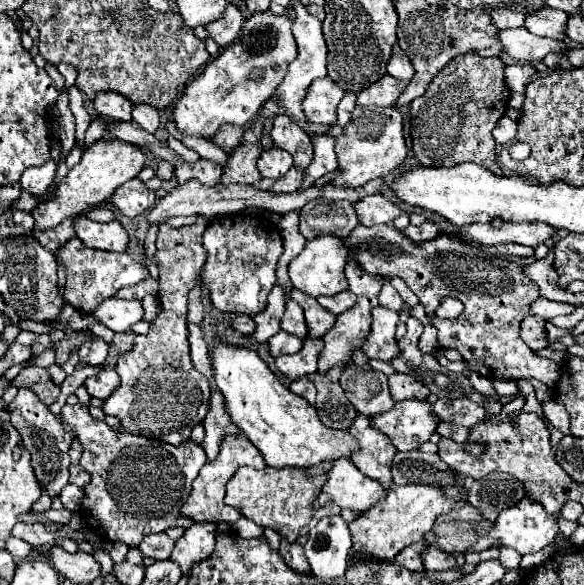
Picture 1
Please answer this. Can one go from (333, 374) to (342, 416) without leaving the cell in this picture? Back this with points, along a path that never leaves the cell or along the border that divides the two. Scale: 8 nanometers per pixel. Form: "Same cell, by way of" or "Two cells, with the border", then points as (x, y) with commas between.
Same cell, by way of (326, 383), (335, 394)

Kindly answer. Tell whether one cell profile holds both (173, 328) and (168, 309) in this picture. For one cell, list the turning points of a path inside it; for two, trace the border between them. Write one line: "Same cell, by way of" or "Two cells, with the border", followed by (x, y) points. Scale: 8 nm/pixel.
Same cell, by way of (173, 318)

